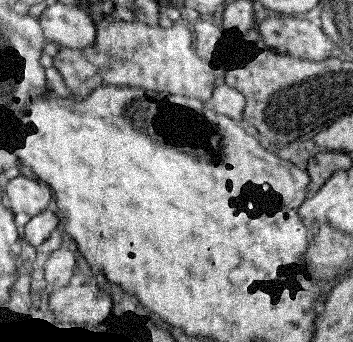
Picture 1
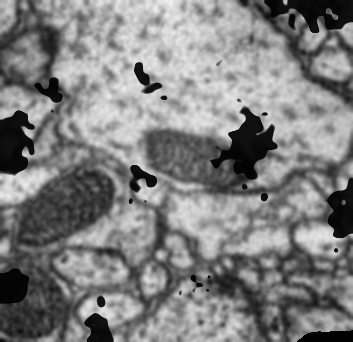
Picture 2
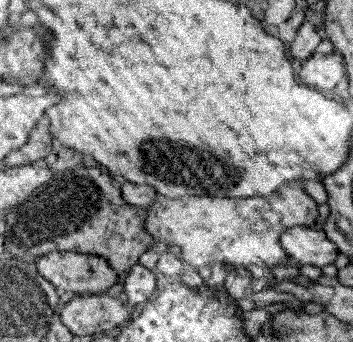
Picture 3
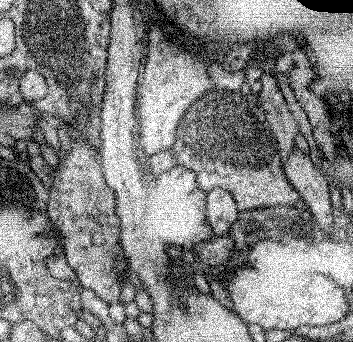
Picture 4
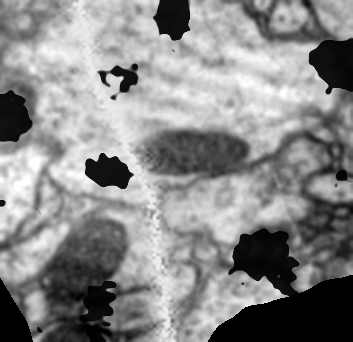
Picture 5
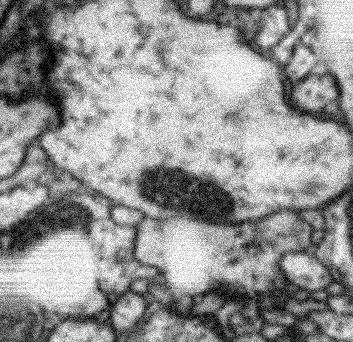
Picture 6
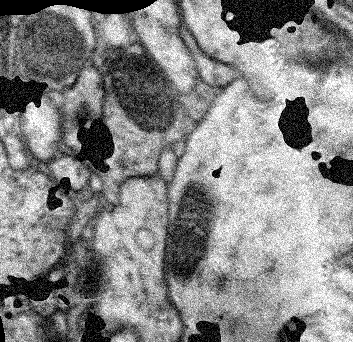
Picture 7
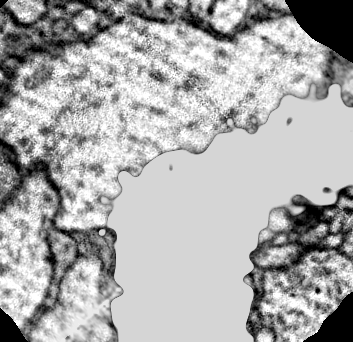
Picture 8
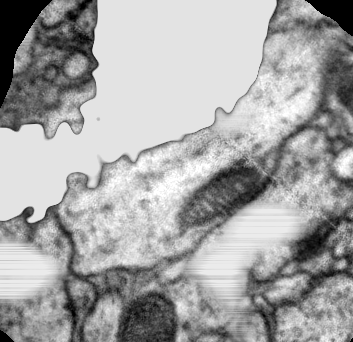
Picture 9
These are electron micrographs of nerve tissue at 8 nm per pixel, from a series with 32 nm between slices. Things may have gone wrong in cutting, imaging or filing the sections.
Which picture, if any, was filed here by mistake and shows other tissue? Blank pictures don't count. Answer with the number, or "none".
4

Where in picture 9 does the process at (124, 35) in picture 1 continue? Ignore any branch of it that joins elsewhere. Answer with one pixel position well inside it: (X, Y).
(301, 203)

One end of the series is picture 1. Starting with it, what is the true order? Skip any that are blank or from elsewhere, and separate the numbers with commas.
1, 2, 3, 5, 6, 7, 8, 9

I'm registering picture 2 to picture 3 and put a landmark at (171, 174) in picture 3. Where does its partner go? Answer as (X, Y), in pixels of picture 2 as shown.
(182, 170)

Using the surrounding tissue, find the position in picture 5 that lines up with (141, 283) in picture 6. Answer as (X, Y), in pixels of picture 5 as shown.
(185, 253)

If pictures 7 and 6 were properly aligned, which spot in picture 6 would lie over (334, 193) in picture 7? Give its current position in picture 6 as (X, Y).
(183, 44)

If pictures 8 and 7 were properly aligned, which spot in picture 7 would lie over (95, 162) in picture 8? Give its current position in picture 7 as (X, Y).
(266, 150)

